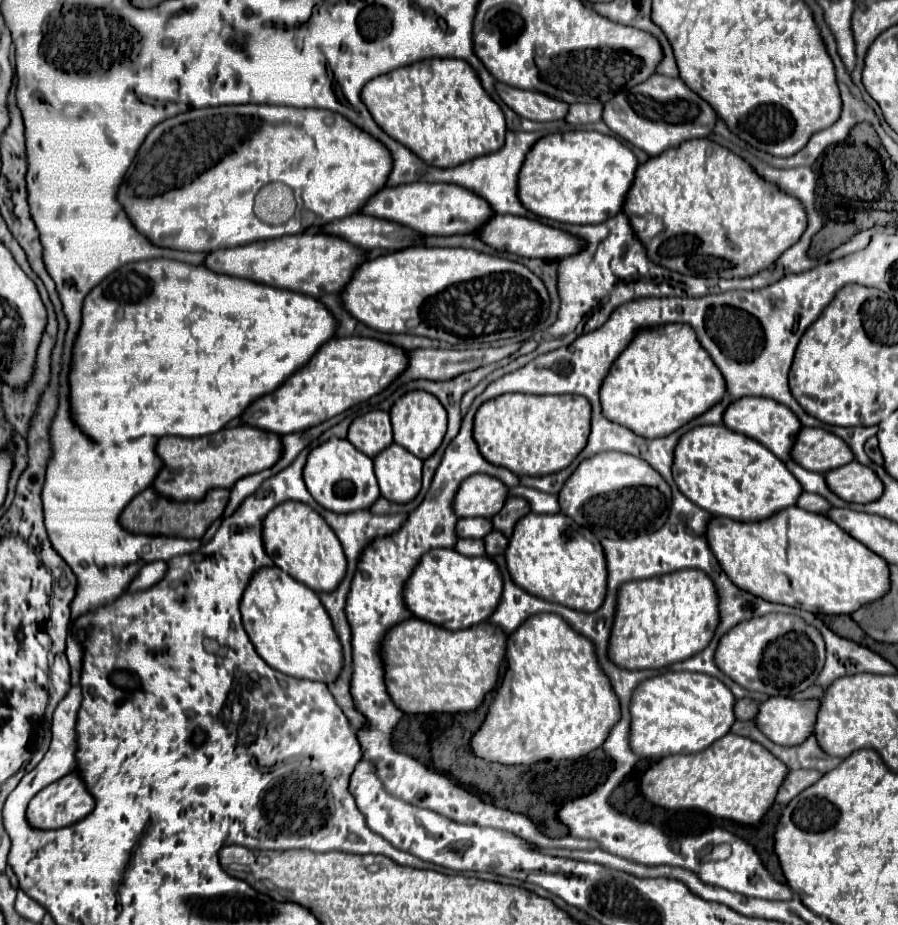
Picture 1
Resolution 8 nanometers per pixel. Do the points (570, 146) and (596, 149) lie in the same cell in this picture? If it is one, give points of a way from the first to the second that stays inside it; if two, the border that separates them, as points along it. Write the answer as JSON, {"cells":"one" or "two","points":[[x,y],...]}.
{"cells":"one","points":[[568,149],[581,148]]}

